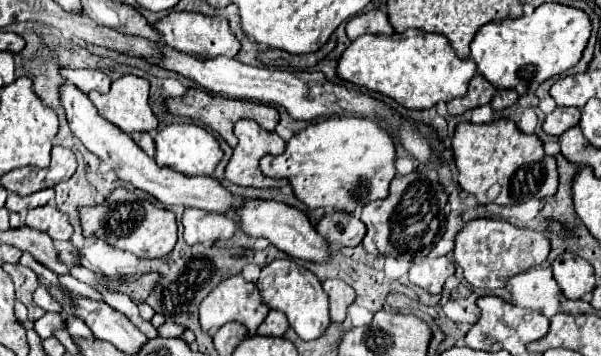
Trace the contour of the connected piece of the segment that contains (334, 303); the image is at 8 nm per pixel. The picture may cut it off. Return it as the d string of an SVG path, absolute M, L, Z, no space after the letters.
M324 280L322 282L326 294L330 296L330 318L334 322L342 322L346 316L346 308L354 302L356 292L342 280Z

